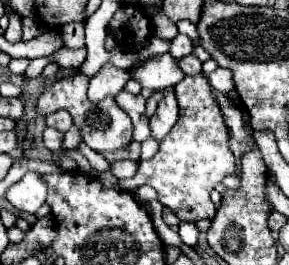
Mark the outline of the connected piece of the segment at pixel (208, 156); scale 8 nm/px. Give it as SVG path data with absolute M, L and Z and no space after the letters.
M204 75L184 77L176 87L176 101L180 107L180 117L156 157L142 161L138 175L120 181L122 189L138 189L140 185L150 185L158 191L160 203L176 213L182 221L212 219L214 205L210 201L210 191L222 183L222 179L236 171L236 159L230 151L230 133L224 121L224 113L212 95L212 87Z

